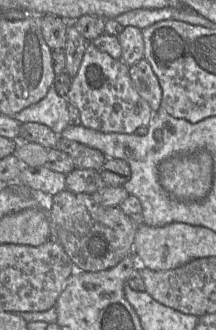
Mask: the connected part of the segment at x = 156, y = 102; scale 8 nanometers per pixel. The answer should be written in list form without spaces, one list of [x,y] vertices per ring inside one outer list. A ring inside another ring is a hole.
[[[141,59],[129,67],[129,74],[138,94],[148,102],[153,111],[158,111],[161,108],[162,88],[150,63]]]

